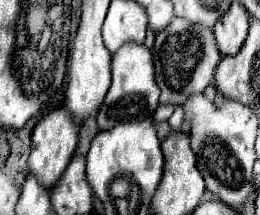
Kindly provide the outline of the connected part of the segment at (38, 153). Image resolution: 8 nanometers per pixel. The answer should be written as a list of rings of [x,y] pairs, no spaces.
[[[66,108],[52,110],[36,124],[36,128],[32,132],[32,150],[30,150],[30,158],[28,158],[30,174],[36,176],[38,182],[46,190],[52,190],[58,184],[58,180],[62,178],[66,166],[70,164],[76,144],[78,144],[78,126],[74,124],[74,118],[70,116],[70,112],[66,112]]]

